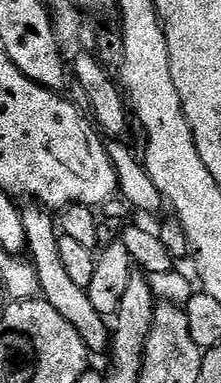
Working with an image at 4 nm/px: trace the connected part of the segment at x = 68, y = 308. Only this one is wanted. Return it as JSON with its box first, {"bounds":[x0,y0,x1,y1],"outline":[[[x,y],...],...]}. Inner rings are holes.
{"bounds":[21,203,111,354],"outline":[[[38,203],[27,205],[21,210],[23,227],[26,229],[28,255],[36,268],[36,273],[39,275],[43,298],[68,323],[73,324],[74,329],[82,335],[82,339],[91,354],[107,352],[111,344],[111,328],[101,313],[94,310],[94,305],[89,299],[87,290],[78,287],[76,283],[72,282],[70,275],[67,274],[58,248],[60,235],[56,221],[52,219],[53,214]]]}

